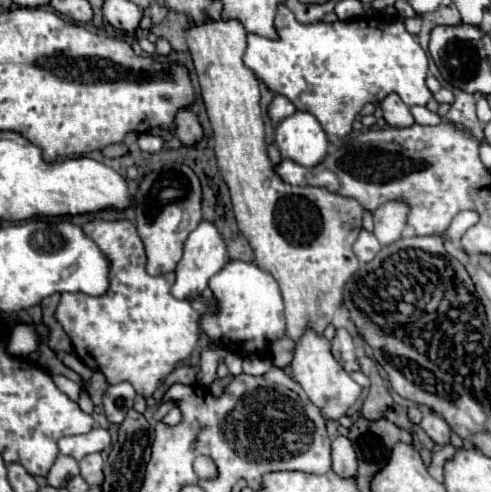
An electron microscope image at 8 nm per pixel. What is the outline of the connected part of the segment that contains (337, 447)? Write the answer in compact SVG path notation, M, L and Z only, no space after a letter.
M347 436L333 440L333 470L339 476L353 476L357 472L357 454Z

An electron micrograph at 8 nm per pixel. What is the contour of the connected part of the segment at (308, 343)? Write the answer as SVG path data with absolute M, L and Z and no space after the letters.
M307 326L301 334L301 338L293 346L293 360L291 360L293 378L301 384L305 394L311 398L313 404L317 404L325 418L341 418L353 402L361 394L361 386L351 380L351 376L343 370L343 366L333 358L331 354L331 340L327 340L323 334L317 334L311 326Z

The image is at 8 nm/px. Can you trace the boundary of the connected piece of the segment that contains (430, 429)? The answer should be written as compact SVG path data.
M425 412L425 414L423 414L423 420L419 422L419 426L425 430L425 434L427 434L433 442L449 444L451 428L449 428L449 424L447 424L441 416L437 416L435 412Z

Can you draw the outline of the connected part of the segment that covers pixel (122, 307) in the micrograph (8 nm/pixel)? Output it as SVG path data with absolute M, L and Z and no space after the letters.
M93 220L83 226L85 234L91 236L99 248L107 254L111 260L111 286L107 294L103 296L87 296L87 294L61 294L61 302L55 310L57 322L63 326L63 330L69 334L75 354L93 370L99 370L107 376L109 384L117 382L129 382L137 394L149 398L161 380L165 380L179 362L187 360L195 346L201 340L201 318L205 314L197 312L191 304L193 300L177 300L171 296L171 286L175 282L175 272L167 272L161 276L149 276L145 270L145 250L143 242L137 236L135 224L129 220Z

